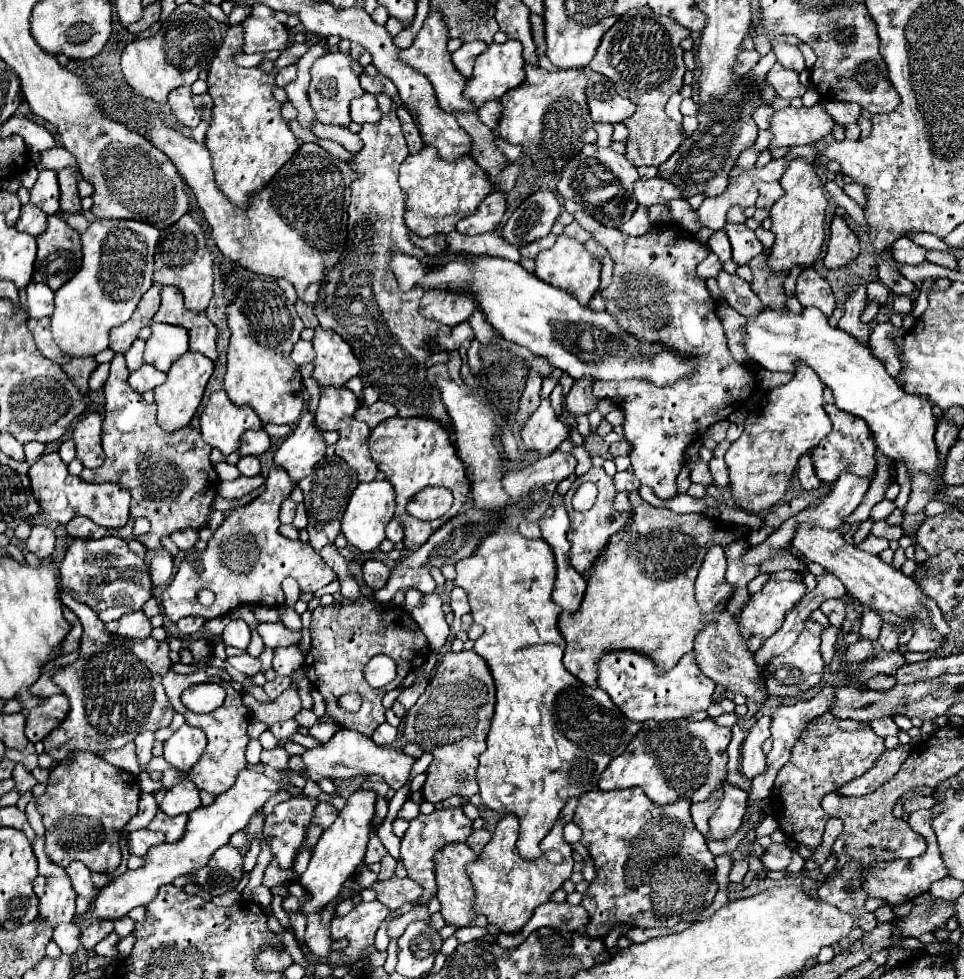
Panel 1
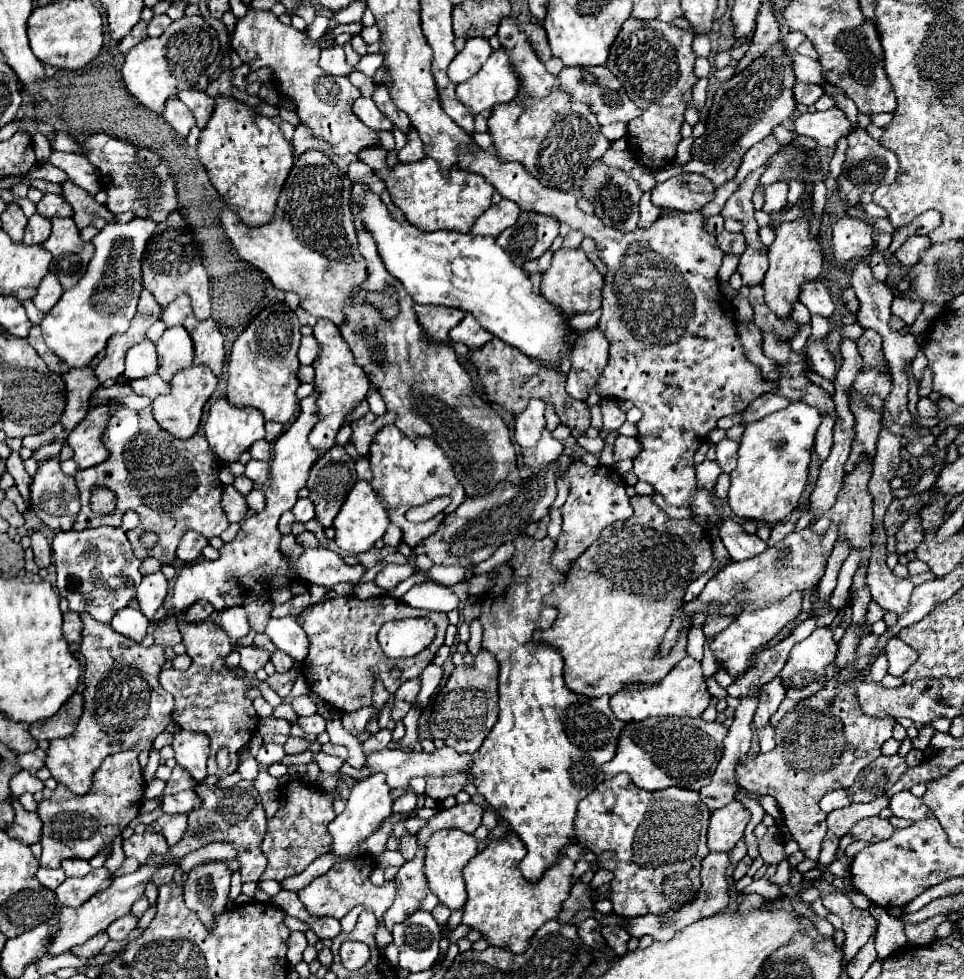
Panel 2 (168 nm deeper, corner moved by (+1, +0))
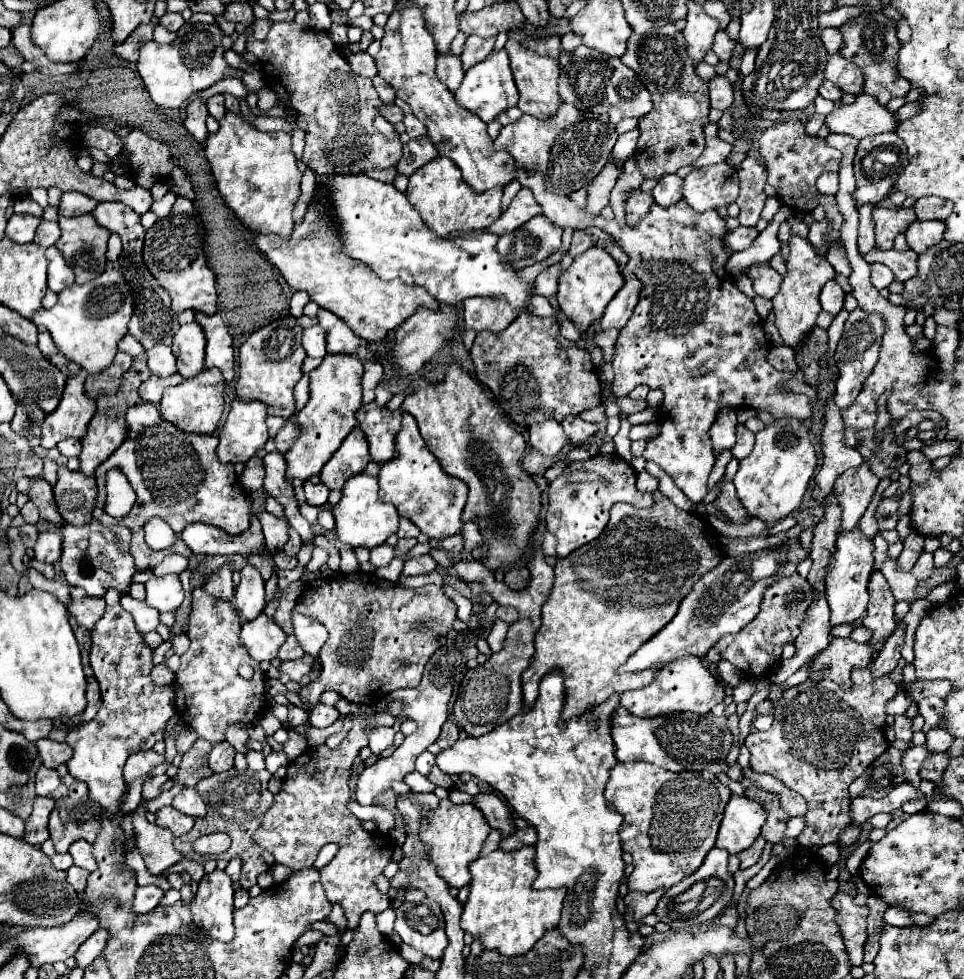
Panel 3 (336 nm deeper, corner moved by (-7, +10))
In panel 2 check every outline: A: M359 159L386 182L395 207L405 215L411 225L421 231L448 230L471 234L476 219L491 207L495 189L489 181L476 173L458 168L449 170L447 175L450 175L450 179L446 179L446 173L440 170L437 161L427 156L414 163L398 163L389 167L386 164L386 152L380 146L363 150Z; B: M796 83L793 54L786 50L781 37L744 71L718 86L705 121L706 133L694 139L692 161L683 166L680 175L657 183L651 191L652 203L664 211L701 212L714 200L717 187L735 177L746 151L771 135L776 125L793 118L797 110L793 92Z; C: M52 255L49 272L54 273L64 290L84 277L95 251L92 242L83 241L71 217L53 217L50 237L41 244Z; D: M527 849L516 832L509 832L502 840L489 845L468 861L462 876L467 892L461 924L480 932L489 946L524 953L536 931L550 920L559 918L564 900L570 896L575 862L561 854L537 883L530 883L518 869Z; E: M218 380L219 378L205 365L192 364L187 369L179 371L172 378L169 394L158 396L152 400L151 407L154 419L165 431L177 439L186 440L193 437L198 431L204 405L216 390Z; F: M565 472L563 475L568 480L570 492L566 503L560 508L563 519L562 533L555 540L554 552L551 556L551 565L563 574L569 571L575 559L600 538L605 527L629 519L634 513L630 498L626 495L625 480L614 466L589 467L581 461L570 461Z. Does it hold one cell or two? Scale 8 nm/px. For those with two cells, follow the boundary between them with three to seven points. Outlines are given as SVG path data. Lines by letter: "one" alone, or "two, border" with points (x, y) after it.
A: one
B: two, border (683, 172), (701, 172), (716, 187)
C: one
D: one
E: one
F: one

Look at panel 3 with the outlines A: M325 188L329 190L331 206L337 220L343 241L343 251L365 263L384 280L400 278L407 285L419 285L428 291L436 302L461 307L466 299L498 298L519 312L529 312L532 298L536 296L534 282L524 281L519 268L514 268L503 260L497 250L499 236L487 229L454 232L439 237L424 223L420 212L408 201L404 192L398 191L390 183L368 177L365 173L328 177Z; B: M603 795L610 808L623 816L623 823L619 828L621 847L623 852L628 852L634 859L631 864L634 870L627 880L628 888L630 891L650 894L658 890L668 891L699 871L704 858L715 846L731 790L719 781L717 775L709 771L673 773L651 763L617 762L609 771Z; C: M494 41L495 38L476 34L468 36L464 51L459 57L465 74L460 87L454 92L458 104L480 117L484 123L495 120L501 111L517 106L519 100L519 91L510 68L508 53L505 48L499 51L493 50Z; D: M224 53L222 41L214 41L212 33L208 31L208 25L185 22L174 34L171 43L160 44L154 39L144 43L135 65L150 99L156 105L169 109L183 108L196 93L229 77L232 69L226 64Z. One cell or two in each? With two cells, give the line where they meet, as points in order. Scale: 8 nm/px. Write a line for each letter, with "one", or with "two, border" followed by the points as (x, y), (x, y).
A: one
B: one
C: two, border (492, 49), (482, 60), (464, 71)
D: one

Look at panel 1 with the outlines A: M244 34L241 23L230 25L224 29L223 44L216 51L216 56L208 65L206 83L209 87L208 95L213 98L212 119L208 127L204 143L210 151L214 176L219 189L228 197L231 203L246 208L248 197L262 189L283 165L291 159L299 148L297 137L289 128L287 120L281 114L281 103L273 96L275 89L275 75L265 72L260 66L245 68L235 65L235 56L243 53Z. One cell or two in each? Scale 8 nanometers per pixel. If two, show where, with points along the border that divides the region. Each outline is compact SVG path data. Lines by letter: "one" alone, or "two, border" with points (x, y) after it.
A: one

